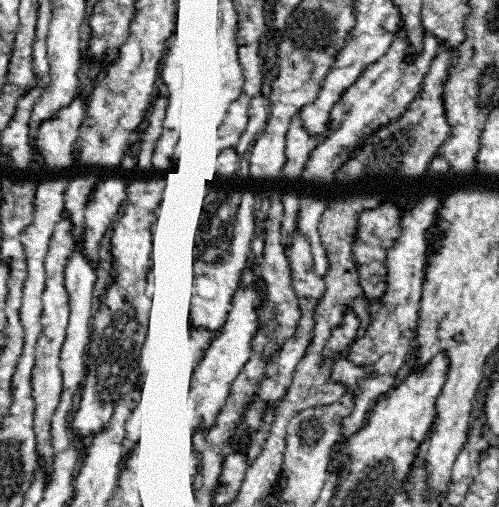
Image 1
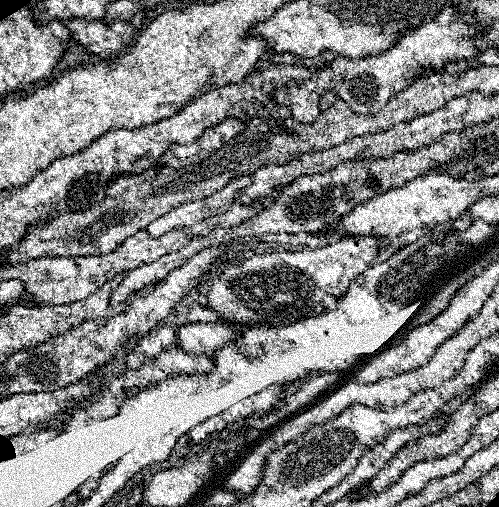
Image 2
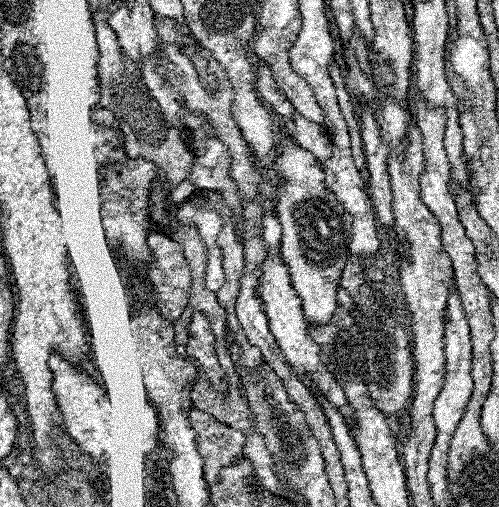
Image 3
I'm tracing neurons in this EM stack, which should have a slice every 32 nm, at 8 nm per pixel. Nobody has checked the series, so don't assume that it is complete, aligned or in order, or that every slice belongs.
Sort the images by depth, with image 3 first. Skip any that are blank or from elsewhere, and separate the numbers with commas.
3, 1, 2

